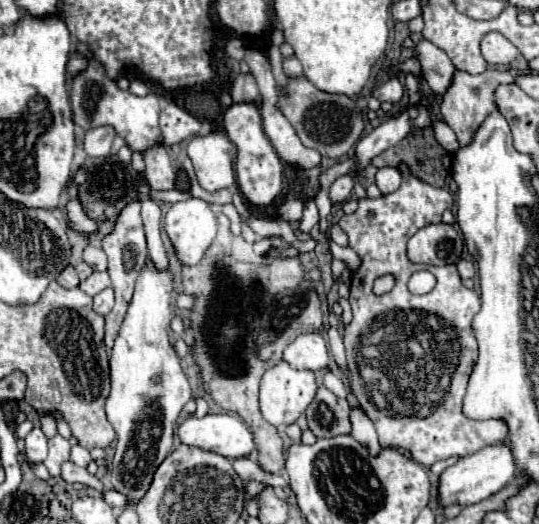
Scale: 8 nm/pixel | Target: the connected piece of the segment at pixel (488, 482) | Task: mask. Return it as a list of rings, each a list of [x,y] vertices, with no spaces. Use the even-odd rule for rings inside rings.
[[[498,444],[498,446],[486,446],[476,454],[460,458],[454,466],[446,468],[440,474],[440,504],[476,504],[480,500],[486,500],[488,496],[496,494],[502,490],[518,472],[518,466],[514,462],[514,454],[508,444]]]

